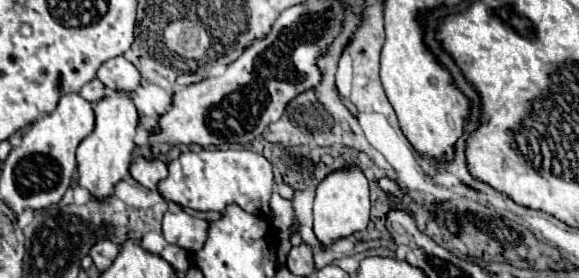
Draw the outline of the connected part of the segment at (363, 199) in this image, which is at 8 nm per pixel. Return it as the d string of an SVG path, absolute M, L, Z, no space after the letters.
M354 168L336 170L334 174L330 174L326 180L318 184L316 198L314 198L314 234L324 250L336 244L336 240L366 230L368 218L370 218L368 182L360 170Z

